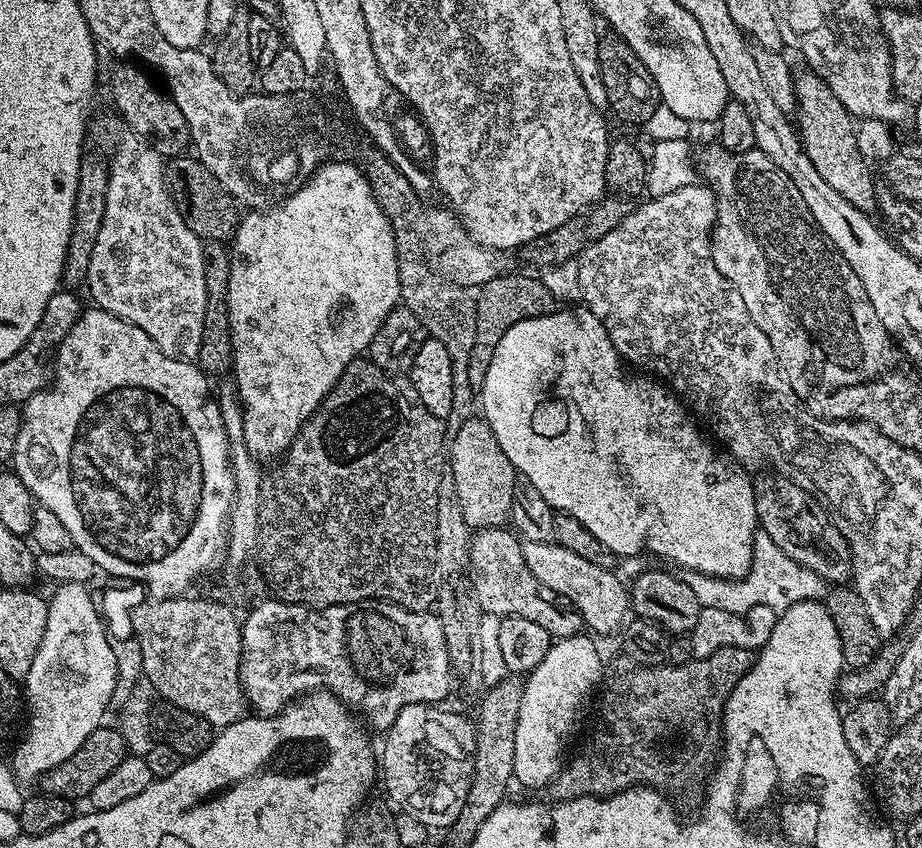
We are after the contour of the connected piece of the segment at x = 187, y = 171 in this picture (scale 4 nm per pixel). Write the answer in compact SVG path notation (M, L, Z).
M192 154L173 156L167 161L164 177L176 209L182 214L186 226L190 226L190 230L194 230L196 237L202 242L231 241L236 234L236 227L240 225L241 213L236 212L237 201L233 200L231 194L221 186L218 178L214 178L214 174L210 174L210 170L206 170L203 162L197 160Z

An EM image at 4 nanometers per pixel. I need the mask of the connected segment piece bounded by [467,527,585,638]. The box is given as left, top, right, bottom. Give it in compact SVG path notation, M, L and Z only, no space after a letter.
M507 527L482 528L473 535L472 546L468 549L467 574L481 612L501 618L526 618L542 626L542 630L549 632L553 638L579 636L585 627L579 612L561 603L550 586L542 586L542 582L530 574L530 566L526 566L526 558L522 554L522 543Z

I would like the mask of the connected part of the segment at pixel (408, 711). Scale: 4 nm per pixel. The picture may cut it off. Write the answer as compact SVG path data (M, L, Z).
M411 704L402 708L394 718L384 740L384 757L378 760L382 769L382 784L388 791L391 803L401 808L412 820L428 828L447 830L462 814L462 806L468 802L468 791L472 781L472 756L476 752L474 728L464 716L456 712L439 712L441 709L427 704Z

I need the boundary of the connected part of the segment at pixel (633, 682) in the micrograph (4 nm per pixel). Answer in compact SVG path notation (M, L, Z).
M738 646L723 648L706 658L702 658L701 660L693 659L682 666L674 666L666 663L659 664L653 668L641 668L629 656L623 654L617 656L618 658L613 664L609 663L607 665L602 677L602 693L604 692L604 697L600 700L600 713L596 716L596 725L593 726L592 733L588 736L588 741L581 746L580 753L573 760L571 757L565 763L564 767L560 769L560 773L557 774L555 780L550 785L550 791L552 791L551 799L553 801L573 800L579 796L612 796L616 792L623 792L626 788L637 786L653 788L655 792L663 792L669 798L677 798L676 796L682 795L683 792L688 792L691 788L698 787L700 783L701 787L711 777L714 769L717 767L718 757L722 752L718 741L721 739L722 729L724 727L724 707L726 706L726 702L730 698L734 686L738 686L740 679L749 672L754 663L753 649L739 648Z

